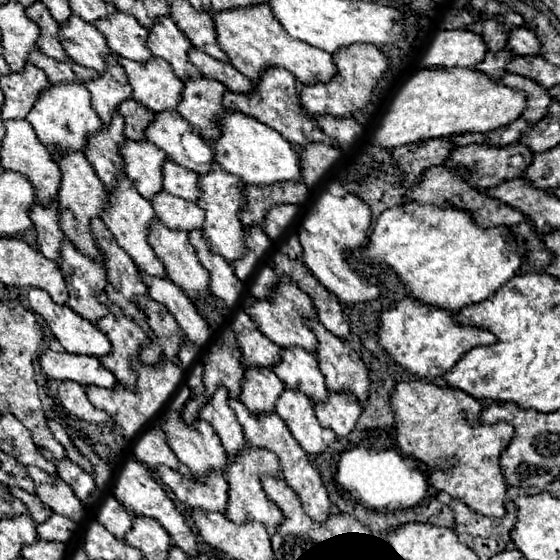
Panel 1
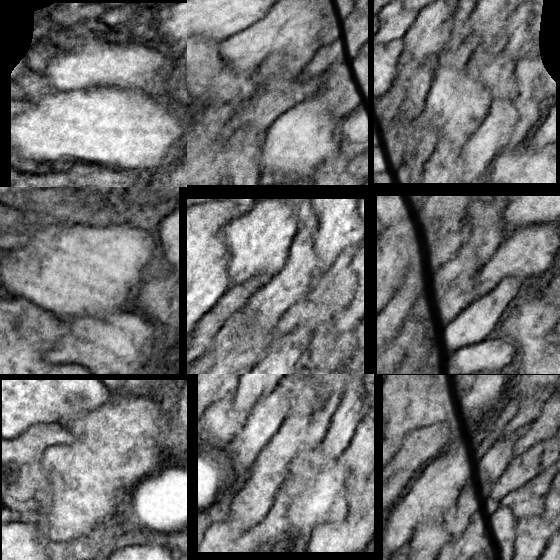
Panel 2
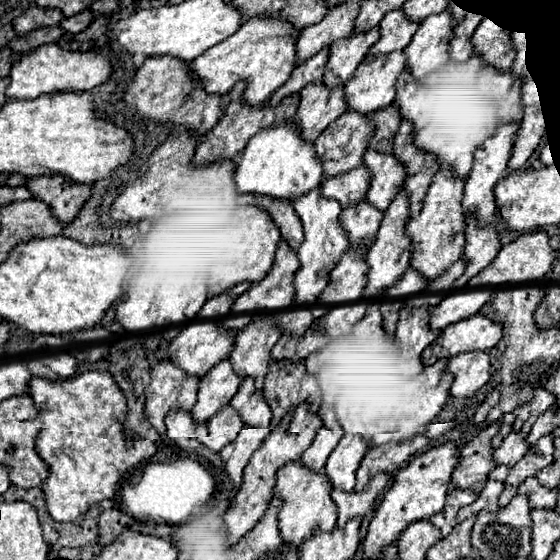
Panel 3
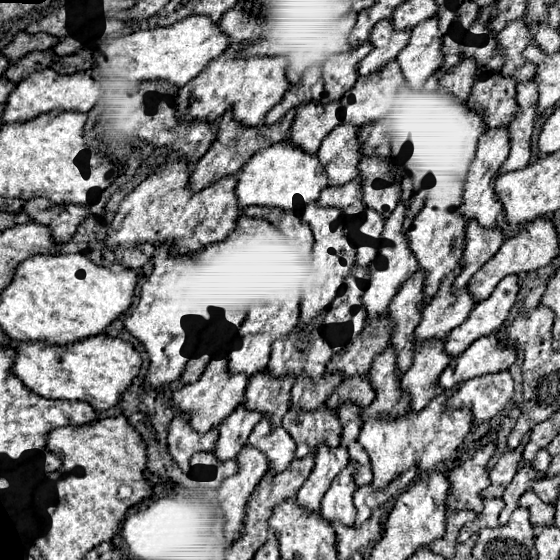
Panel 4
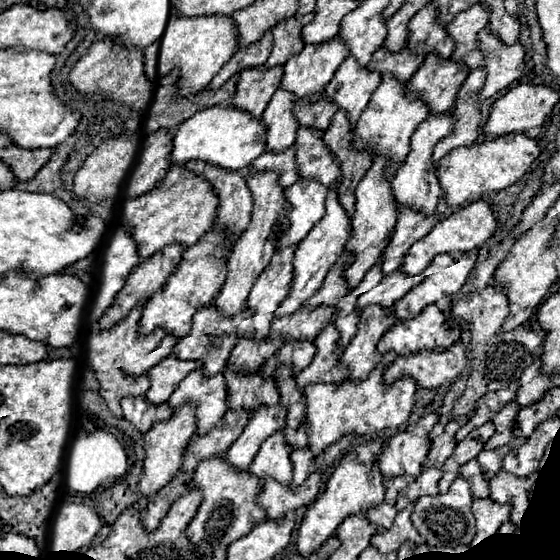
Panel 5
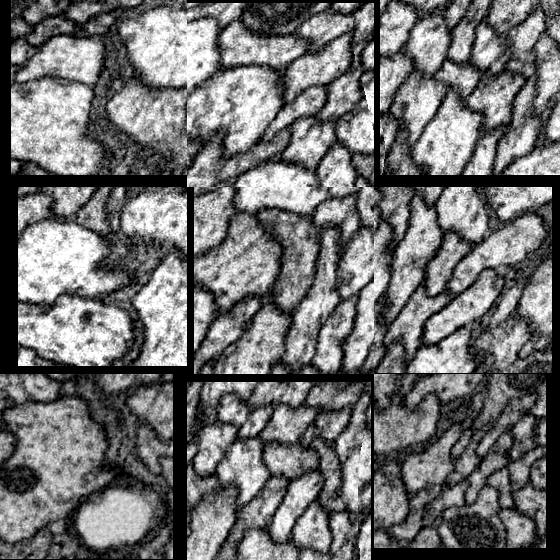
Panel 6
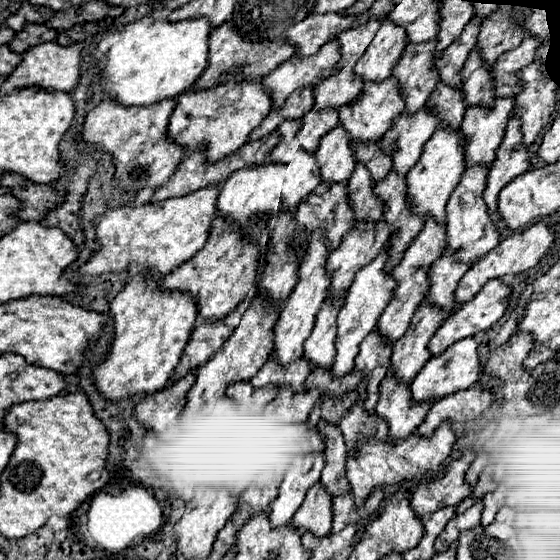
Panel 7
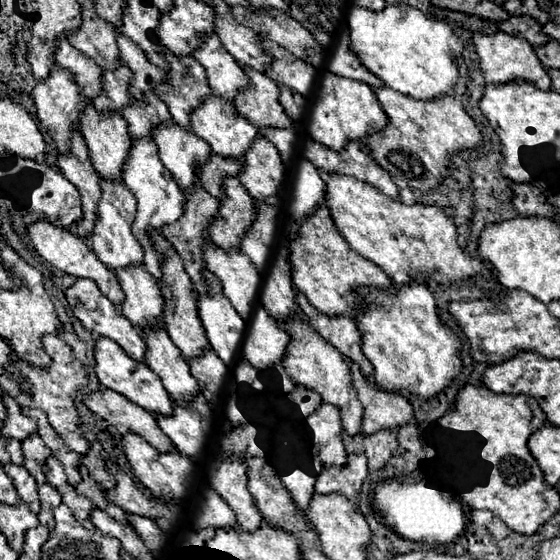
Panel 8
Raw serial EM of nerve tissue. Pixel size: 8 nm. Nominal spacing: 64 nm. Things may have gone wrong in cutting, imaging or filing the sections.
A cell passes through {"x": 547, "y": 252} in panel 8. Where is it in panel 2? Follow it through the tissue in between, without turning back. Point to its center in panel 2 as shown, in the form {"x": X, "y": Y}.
{"x": 74, "y": 271}

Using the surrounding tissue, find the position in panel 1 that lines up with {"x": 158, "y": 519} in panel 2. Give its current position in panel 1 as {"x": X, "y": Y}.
{"x": 405, "y": 500}

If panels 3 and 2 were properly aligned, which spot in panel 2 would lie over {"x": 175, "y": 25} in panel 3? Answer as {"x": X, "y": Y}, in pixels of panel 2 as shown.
{"x": 201, "y": 10}

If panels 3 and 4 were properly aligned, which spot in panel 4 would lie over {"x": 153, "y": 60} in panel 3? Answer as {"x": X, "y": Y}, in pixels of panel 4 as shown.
{"x": 151, "y": 78}

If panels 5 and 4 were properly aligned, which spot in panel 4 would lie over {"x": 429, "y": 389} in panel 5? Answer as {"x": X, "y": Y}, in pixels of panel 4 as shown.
{"x": 480, "y": 426}

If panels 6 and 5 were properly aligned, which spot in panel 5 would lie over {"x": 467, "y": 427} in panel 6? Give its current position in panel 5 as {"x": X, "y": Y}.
{"x": 440, "y": 420}

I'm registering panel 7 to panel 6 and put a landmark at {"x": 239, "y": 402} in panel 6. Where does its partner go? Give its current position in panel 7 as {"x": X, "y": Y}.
{"x": 246, "y": 374}

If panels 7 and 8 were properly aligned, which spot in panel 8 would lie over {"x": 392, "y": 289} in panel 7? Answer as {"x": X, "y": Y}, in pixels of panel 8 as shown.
{"x": 183, "y": 290}

